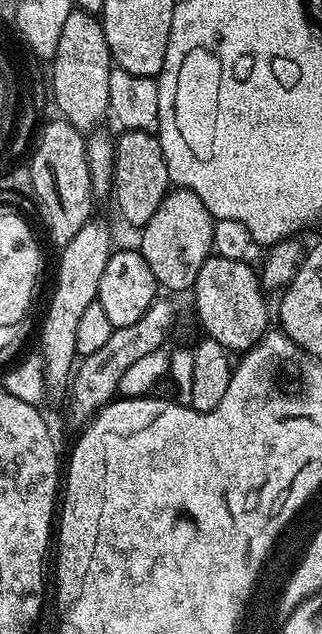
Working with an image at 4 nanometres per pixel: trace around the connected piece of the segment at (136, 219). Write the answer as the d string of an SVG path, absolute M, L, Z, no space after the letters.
M123 130L121 136L115 140L115 159L113 161L113 190L116 189L116 203L118 211L123 219L134 229L141 229L150 221L152 215L163 203L165 195L170 191L171 181L169 179L169 168L166 167L165 156L159 138L153 133L140 130Z

